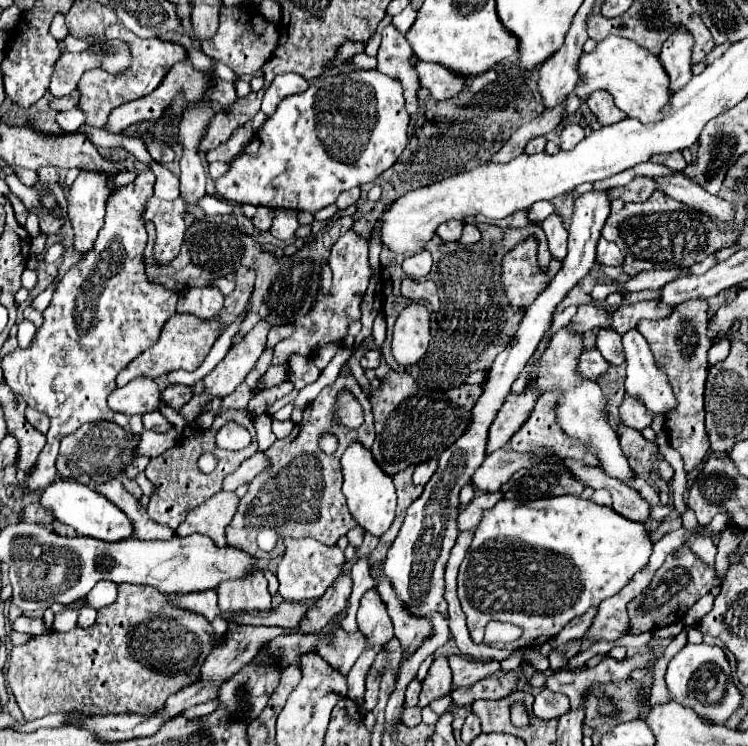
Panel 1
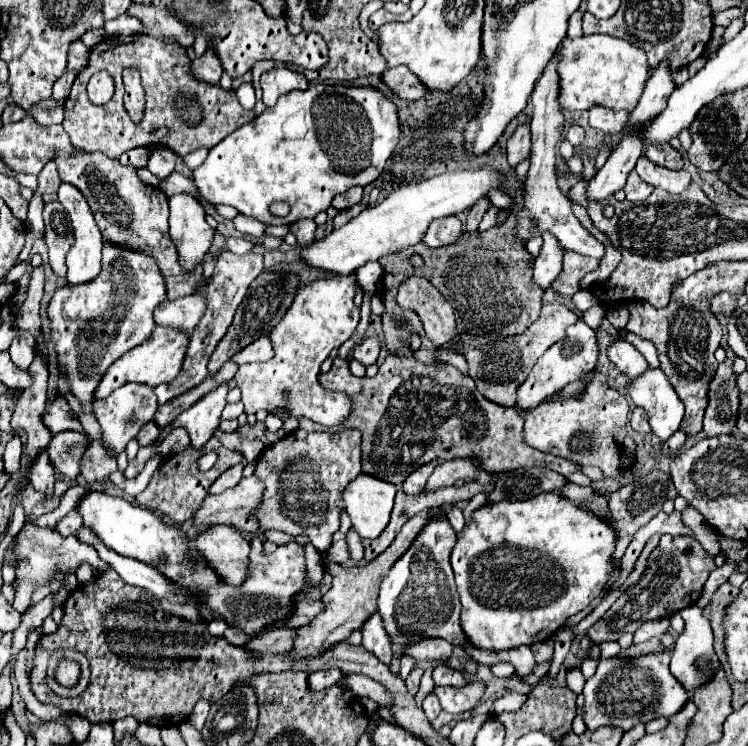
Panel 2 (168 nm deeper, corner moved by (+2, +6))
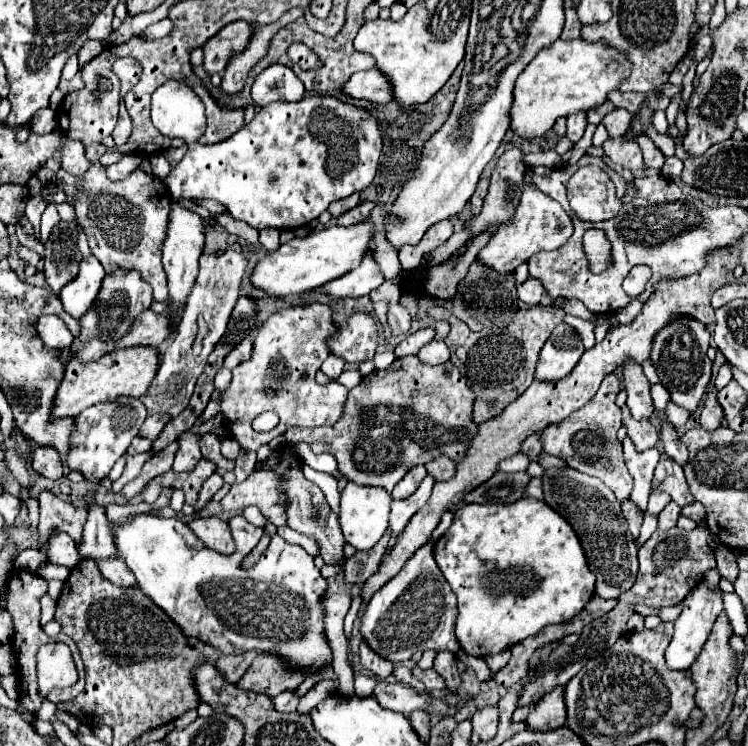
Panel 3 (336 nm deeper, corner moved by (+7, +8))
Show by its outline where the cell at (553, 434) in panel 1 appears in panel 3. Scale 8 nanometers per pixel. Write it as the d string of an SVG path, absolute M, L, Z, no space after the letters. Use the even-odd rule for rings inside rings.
M615 374L605 376L597 394L583 408L573 412L563 422L543 430L543 450L551 456L563 458L573 470L601 478L601 482L613 490L619 504L623 504L633 490L633 478L625 466L621 442L617 438L617 430L621 428L621 408L615 406L615 398L619 390L621 380Z

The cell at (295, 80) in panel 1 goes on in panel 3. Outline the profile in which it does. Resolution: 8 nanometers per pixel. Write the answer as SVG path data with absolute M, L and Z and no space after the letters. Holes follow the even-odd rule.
M283 64L267 66L253 82L251 98L257 106L267 106L269 102L299 102L305 94L303 82L297 74Z

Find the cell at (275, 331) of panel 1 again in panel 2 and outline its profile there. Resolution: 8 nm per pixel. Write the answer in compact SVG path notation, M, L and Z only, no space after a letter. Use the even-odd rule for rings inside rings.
M260 336L258 340L254 340L246 348L242 348L238 354L234 354L232 360L236 360L238 364L246 364L246 362L264 362L264 360L270 360L270 356L272 356L270 338Z

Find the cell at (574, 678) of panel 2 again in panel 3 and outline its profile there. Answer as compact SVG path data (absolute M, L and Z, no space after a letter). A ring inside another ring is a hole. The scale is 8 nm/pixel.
M557 688L557 690L551 690L549 694L545 694L537 704L535 708L529 712L529 716L525 718L525 724L527 724L527 730L557 730L557 728L563 728L565 726L565 702L563 702L563 694L565 694L565 688Z

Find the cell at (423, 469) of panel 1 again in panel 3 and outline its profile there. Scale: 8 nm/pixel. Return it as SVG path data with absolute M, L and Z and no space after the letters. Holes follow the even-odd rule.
M415 466L415 468L409 470L409 472L403 476L403 480L393 488L391 496L393 496L395 500L405 500L405 498L409 498L409 496L419 488L419 484L421 484L421 480L423 480L425 476L427 476L427 474L425 474L425 466Z

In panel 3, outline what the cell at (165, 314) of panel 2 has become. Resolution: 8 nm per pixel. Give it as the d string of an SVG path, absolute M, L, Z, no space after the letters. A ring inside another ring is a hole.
M151 310L141 312L131 330L117 340L115 350L123 350L123 348L135 348L135 346L151 346L151 348L159 348L165 340L169 338L169 314L155 314Z

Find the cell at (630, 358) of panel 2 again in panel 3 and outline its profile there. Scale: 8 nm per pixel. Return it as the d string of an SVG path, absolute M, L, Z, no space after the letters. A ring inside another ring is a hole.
M627 362L623 366L623 384L629 394L627 408L635 420L649 420L653 416L653 400L651 400L651 384L645 378L641 366L635 362Z

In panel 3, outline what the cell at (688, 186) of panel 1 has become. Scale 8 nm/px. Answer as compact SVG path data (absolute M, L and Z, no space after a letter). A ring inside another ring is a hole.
M609 136L603 142L603 152L611 162L621 164L623 168L629 168L629 170L645 168L645 164L641 162L641 150L637 150L637 142L633 142L633 138L611 138Z

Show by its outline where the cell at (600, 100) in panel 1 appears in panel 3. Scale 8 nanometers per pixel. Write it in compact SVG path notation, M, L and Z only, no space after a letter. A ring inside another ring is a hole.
M617 108L603 118L603 124L605 124L609 136L625 136L631 130L631 120L633 120L633 116L627 110Z

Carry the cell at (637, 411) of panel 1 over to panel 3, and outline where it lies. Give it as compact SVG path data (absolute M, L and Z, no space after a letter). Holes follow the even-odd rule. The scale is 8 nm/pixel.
M623 408L623 424L627 426L627 434L635 444L637 452L649 450L659 442L659 430L651 422L635 422L629 418L629 408Z

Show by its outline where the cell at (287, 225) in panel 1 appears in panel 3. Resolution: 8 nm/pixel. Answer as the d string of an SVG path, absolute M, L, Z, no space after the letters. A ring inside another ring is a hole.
M265 228L259 232L259 244L265 246L268 251L274 252L279 248L279 230Z

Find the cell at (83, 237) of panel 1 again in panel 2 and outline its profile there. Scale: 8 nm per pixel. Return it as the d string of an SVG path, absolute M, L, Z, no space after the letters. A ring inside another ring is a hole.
M68 182L60 184L58 190L58 202L64 206L64 210L70 216L72 228L74 228L74 244L66 254L66 266L68 266L68 284L82 284L86 280L92 280L100 272L100 250L102 250L102 234L94 222L94 214L82 196L82 192Z

